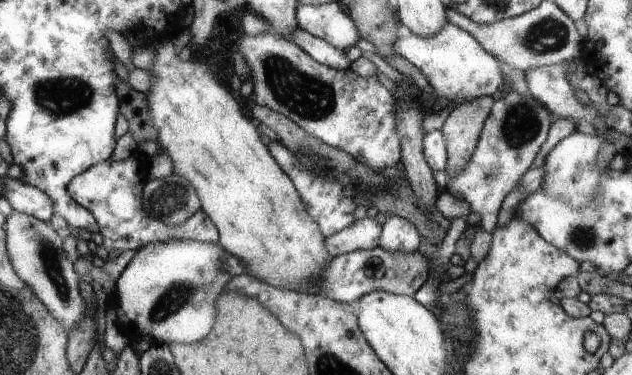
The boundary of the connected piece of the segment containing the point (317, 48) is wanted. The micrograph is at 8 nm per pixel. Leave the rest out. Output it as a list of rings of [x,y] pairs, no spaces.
[[[296,29],[292,35],[292,41],[301,46],[306,53],[309,53],[318,63],[337,70],[345,70],[350,67],[350,59],[346,52],[336,49],[327,41],[316,37],[304,29]]]

